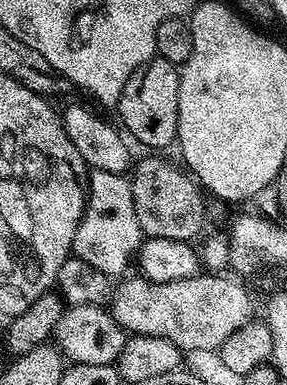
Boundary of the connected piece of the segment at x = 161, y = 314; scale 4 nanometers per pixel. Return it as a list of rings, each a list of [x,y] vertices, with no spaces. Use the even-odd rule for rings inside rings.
[[[198,273],[192,279],[166,283],[152,283],[144,277],[122,278],[111,304],[115,321],[129,335],[169,339],[182,353],[216,352],[231,333],[255,319],[252,293],[243,284],[221,275],[224,274]]]

